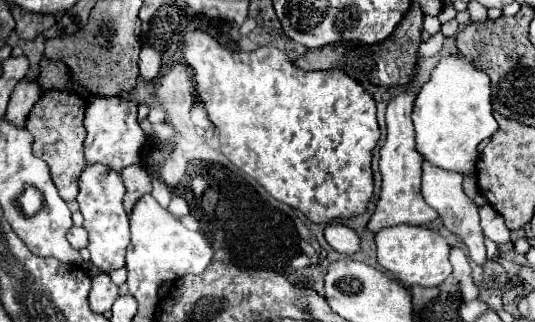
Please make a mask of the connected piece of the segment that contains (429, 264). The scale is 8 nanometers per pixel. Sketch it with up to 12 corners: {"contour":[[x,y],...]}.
{"contour":[[422,226],[376,232],[378,262],[404,286],[440,286],[448,242]]}

